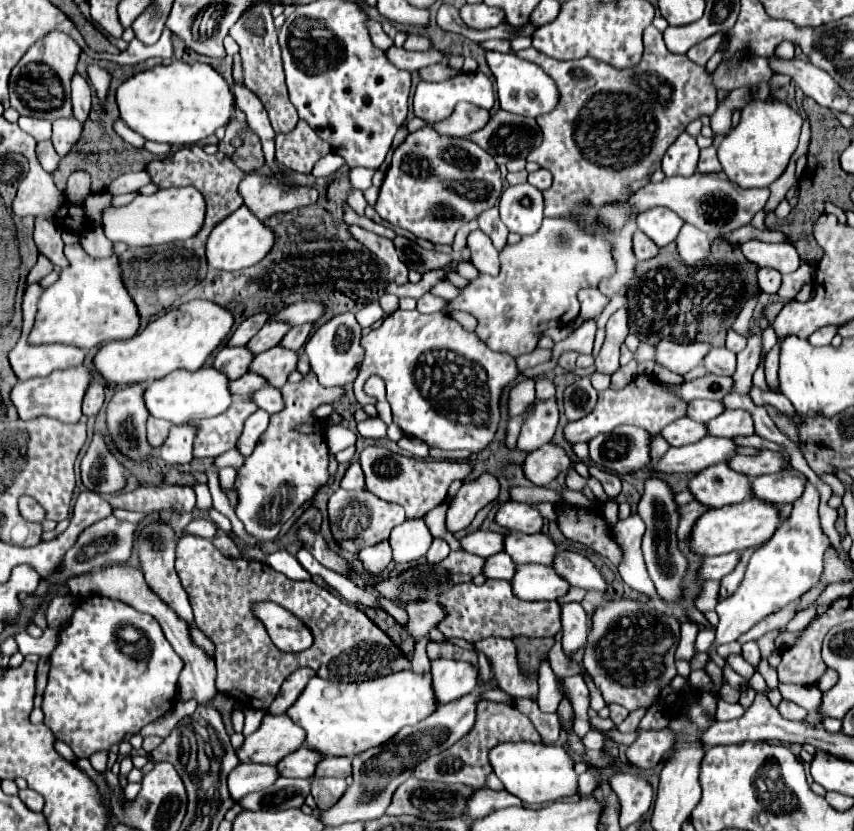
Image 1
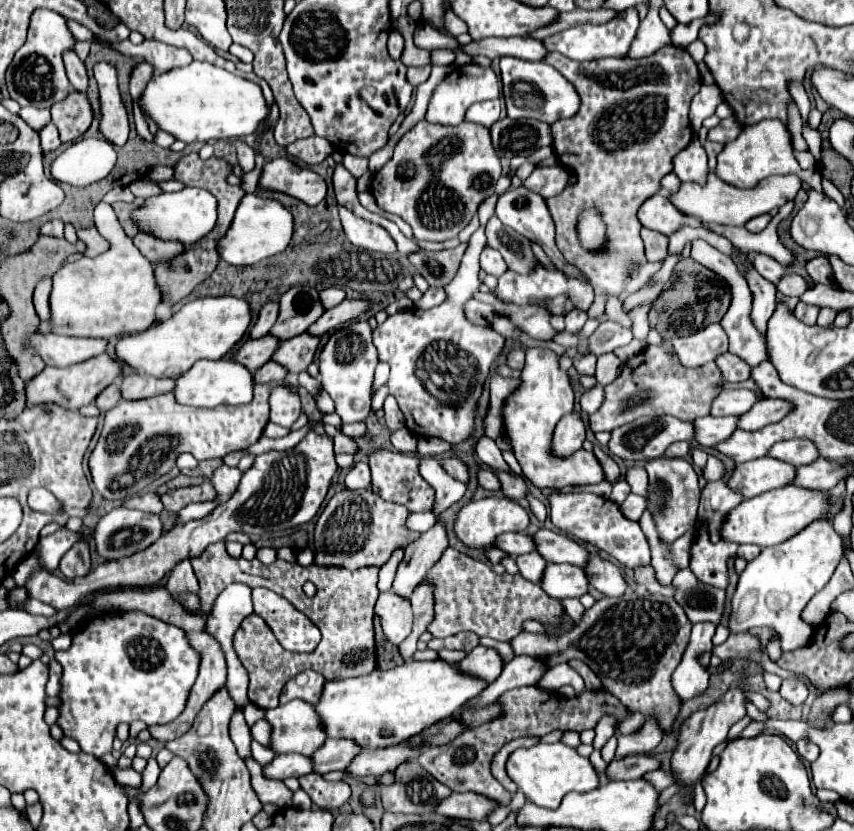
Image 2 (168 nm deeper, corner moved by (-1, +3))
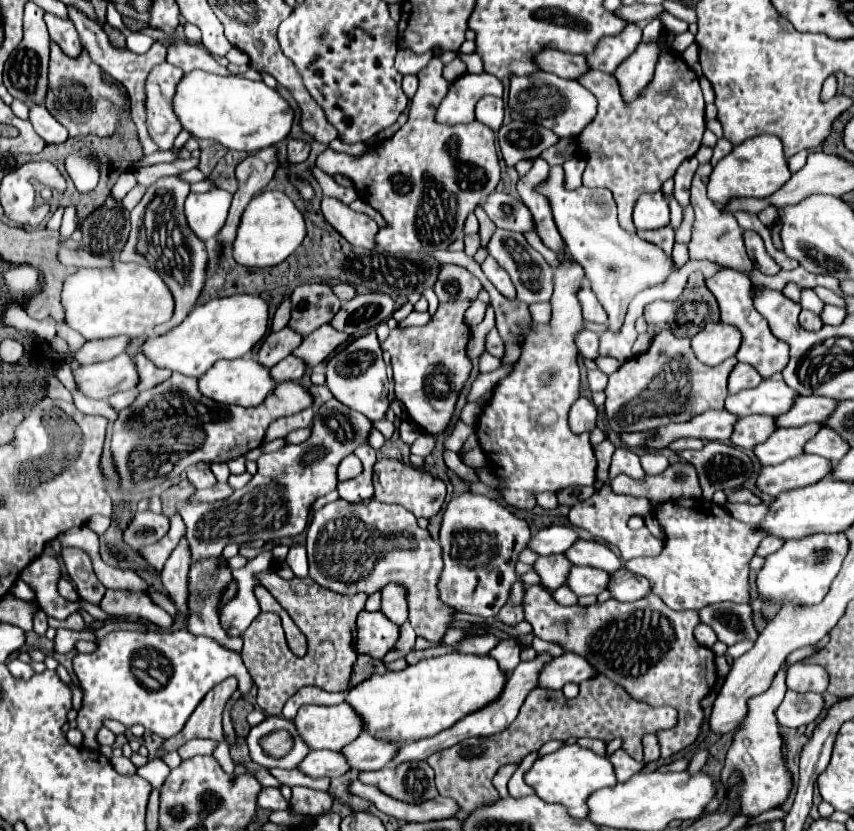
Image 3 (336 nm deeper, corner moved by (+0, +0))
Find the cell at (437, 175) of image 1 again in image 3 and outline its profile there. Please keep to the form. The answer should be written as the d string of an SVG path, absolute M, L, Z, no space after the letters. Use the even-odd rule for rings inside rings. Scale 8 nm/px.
M433 58L429 66L419 74L419 90L411 100L409 120L399 128L391 138L383 140L379 146L367 148L361 156L339 154L331 148L323 150L317 156L317 168L327 174L343 174L351 178L357 194L373 206L387 222L385 228L379 228L375 234L375 244L385 252L435 252L445 250L453 240L463 236L463 224L469 212L473 212L497 186L501 178L501 168L495 146L495 132L483 122L475 120L471 124L443 126L435 122L435 110L447 94L449 82L441 74L443 62Z

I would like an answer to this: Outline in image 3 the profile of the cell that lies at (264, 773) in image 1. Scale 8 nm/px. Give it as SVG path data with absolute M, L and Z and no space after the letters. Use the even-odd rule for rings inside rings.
M313 750L301 764L299 770L311 778L337 778L349 772L349 762L341 752L333 750Z

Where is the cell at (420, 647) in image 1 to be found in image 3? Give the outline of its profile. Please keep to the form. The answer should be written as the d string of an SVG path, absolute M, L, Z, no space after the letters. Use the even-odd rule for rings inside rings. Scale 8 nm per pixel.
M405 622L399 630L399 638L395 642L395 646L391 648L389 654L383 656L383 662L391 662L391 660L397 660L397 658L405 658L413 648L415 648L415 632L411 628L409 622Z

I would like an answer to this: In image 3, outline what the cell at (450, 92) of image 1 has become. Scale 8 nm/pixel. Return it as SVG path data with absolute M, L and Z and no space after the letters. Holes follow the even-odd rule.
M463 74L449 84L449 92L437 108L437 122L467 124L475 120L475 104L487 96L503 96L503 84L491 74Z

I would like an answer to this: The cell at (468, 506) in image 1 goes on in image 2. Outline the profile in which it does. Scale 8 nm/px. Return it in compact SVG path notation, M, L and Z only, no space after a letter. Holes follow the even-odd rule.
M436 521L436 525L422 533L418 539L408 543L404 551L404 561L398 567L396 579L392 589L398 595L410 597L414 587L426 577L426 573L432 569L436 559L444 553L444 547L448 547L448 535L446 535L446 525L444 521Z

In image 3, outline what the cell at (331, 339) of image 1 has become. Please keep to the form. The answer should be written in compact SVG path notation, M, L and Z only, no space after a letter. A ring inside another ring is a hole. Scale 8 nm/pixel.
M375 330L353 340L339 354L329 358L327 386L339 402L349 406L351 410L365 414L369 420L375 422L375 420L385 418L385 414L389 410L389 378L385 372L385 360L383 360L383 352L381 352Z

